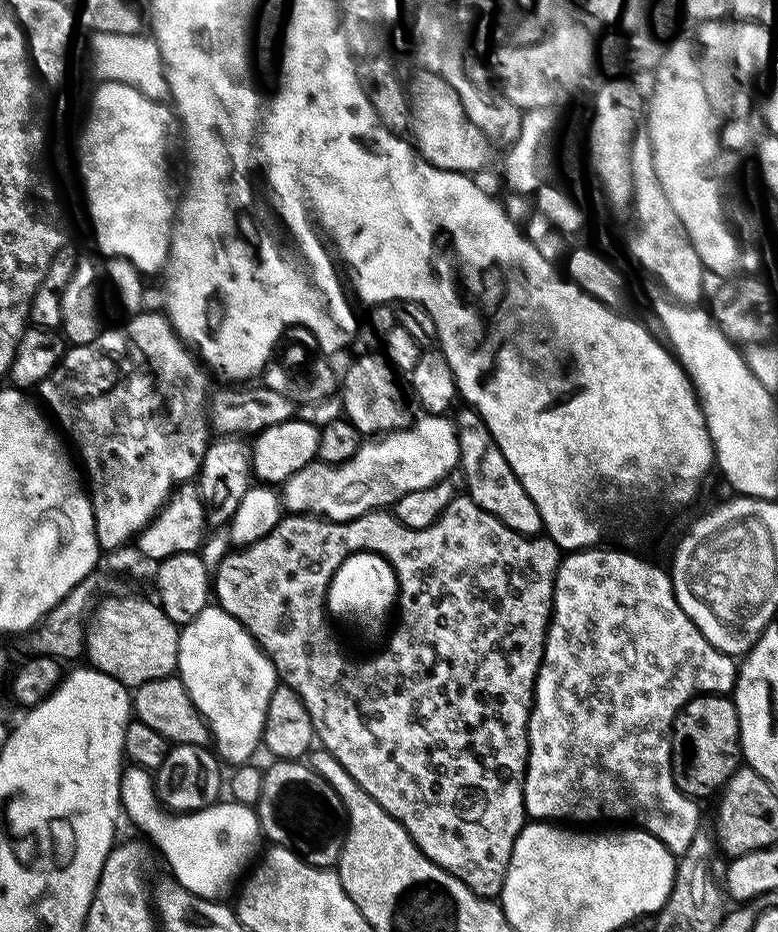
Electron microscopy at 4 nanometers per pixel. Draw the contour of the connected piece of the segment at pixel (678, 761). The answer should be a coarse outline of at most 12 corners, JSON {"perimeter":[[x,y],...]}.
{"perimeter":[[731,695],[687,700],[674,718],[672,777],[715,797],[741,763]]}

